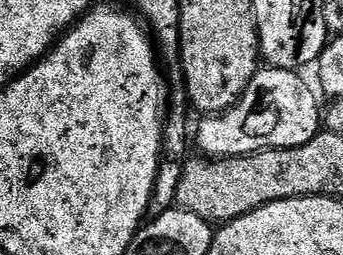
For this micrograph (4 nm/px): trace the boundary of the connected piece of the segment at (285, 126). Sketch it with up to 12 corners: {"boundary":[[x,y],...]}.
{"boundary":[[260,68],[202,119],[212,158],[309,144],[321,102],[302,73]]}

